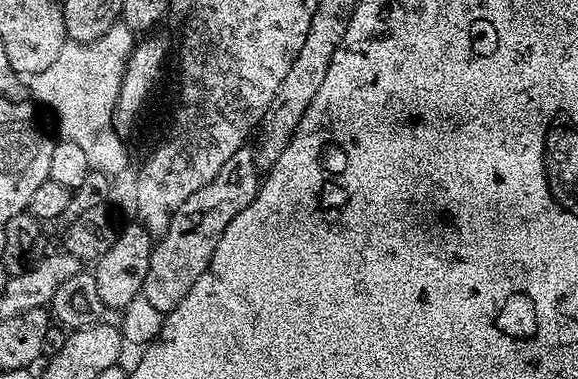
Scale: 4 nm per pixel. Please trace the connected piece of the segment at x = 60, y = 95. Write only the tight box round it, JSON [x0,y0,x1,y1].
[31,22,136,131]

